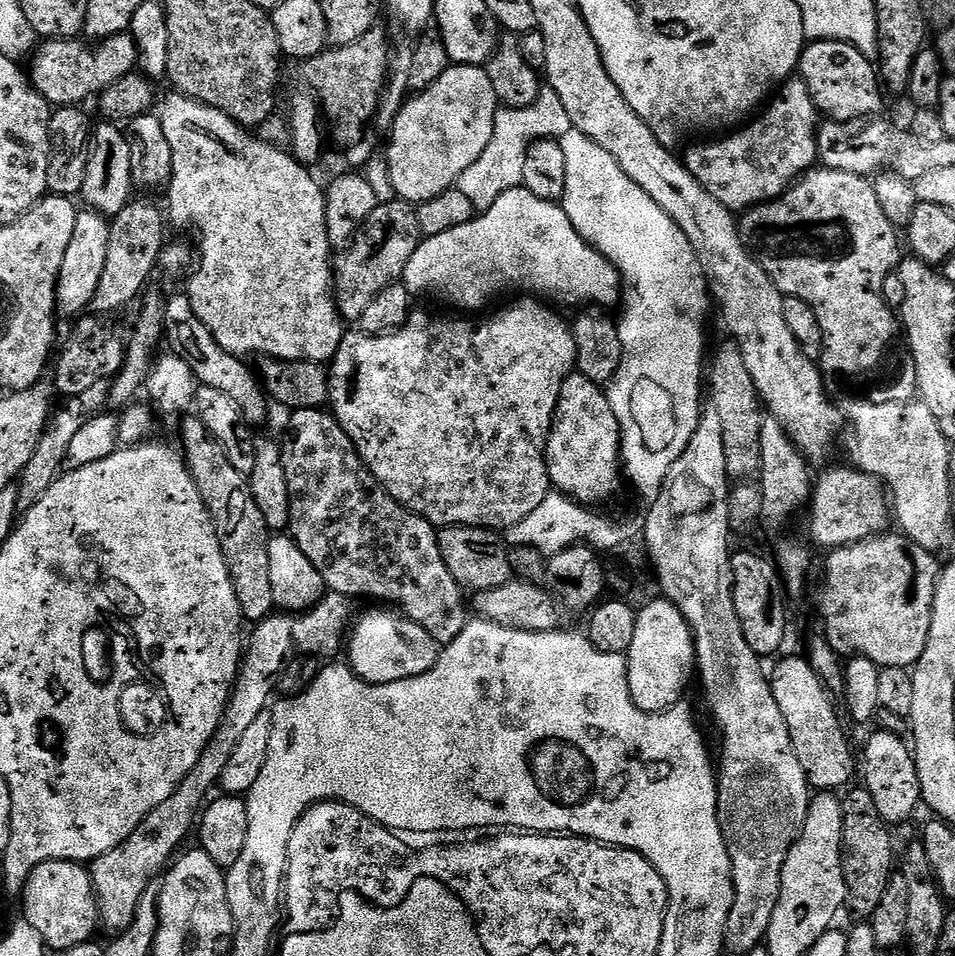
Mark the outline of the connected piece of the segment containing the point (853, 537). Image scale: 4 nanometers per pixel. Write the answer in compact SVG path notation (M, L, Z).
M850 466L832 468L829 472L822 473L817 480L815 477L807 512L807 539L817 549L820 547L824 548L823 550L845 548L847 544L870 540L881 535L887 529L884 527L890 524L890 504L886 499L884 485L873 476L867 476Z

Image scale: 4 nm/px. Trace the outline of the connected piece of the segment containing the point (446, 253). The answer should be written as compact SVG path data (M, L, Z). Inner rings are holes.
M523 186L503 192L490 207L473 216L470 222L454 226L454 230L446 230L446 234L421 239L406 262L402 283L409 293L437 296L456 308L480 308L487 300L502 295L507 288L525 288L528 291L525 293L557 305L584 304L580 306L599 306L604 310L608 310L611 304L619 305L622 300L619 270L597 248L580 237L557 201L538 198Z

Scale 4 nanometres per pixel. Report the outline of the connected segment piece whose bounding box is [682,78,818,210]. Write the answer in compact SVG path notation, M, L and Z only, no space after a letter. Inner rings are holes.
M789 78L775 89L759 115L721 135L724 136L721 140L694 145L682 156L682 163L714 199L722 202L722 206L747 210L776 199L817 163L817 127L818 113L808 88L803 80Z

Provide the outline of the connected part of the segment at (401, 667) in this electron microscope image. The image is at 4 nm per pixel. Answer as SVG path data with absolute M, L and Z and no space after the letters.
M392 610L384 611L388 612L368 612L351 625L346 640L348 667L367 684L389 684L426 674L440 657L441 645L407 616Z

